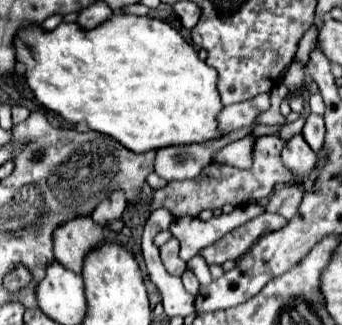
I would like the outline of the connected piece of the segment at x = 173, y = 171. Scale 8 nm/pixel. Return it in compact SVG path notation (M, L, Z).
M251 124L249 127L237 129L217 141L205 141L205 145L175 145L159 149L155 159L155 173L165 181L195 179L221 147L250 135L254 127Z

